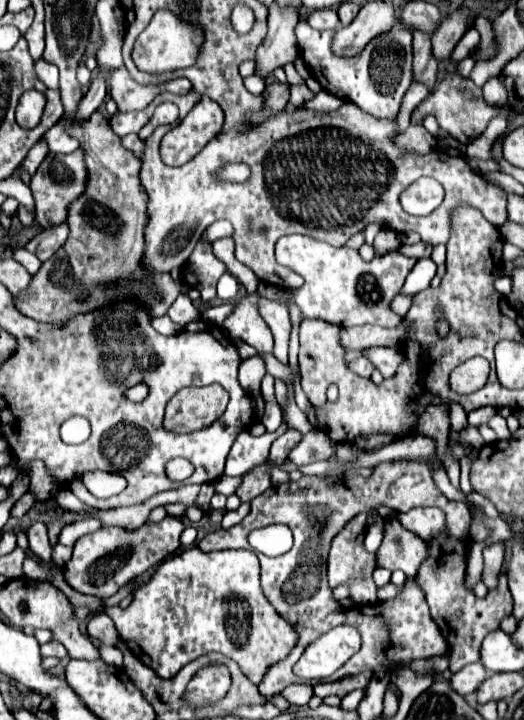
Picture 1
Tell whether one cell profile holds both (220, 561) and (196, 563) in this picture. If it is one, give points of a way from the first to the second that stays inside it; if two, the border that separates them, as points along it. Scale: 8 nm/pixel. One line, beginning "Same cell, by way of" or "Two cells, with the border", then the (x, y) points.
Same cell, by way of (208, 567)

